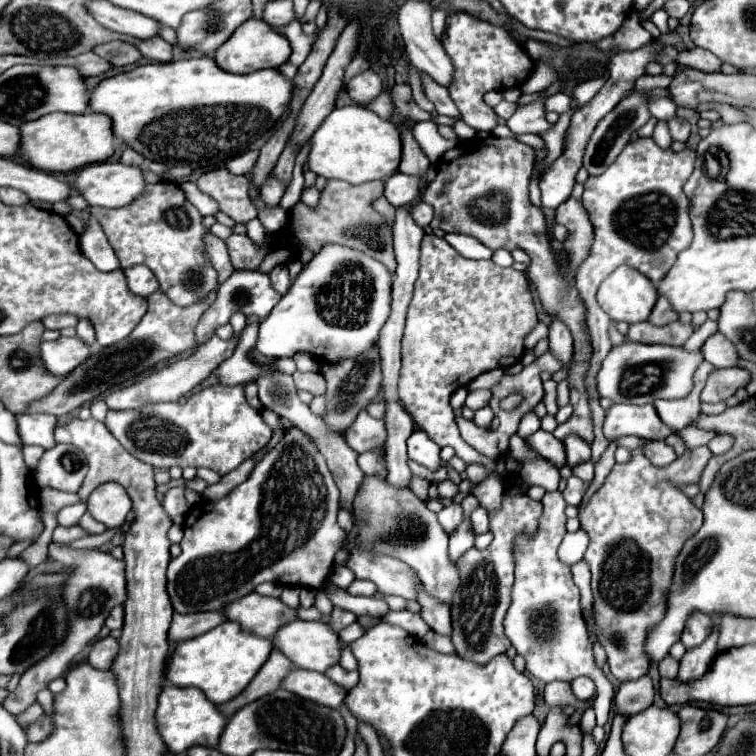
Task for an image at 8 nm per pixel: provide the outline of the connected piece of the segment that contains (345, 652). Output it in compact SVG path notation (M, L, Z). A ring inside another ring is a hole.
M343 644L341 646L341 660L339 664L345 668L345 670L357 670L357 660L353 656L353 650L349 644Z

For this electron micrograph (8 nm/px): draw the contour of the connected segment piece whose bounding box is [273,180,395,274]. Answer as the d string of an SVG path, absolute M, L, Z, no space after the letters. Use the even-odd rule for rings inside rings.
M329 180L327 186L321 190L317 206L311 208L303 202L297 202L293 206L293 210L289 212L289 224L279 234L273 234L275 250L287 250L289 258L297 258L303 250L317 254L325 244L341 244L379 260L393 274L393 226L371 206L371 202L379 198L379 190L383 190L383 182L379 180L359 186Z

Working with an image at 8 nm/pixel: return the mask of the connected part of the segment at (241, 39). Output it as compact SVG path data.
M249 18L245 24L241 24L233 32L233 36L225 44L221 44L215 50L213 60L225 72L231 72L231 74L251 74L251 72L261 70L261 68L277 68L277 66L285 64L289 54L291 54L291 48L289 48L289 40L285 40L285 36L277 34L267 22Z

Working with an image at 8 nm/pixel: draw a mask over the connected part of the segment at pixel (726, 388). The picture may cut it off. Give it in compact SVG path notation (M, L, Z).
M725 368L725 370L715 370L709 380L707 386L701 392L701 402L723 402L729 396L733 396L737 392L739 386L747 386L751 374L743 368Z

